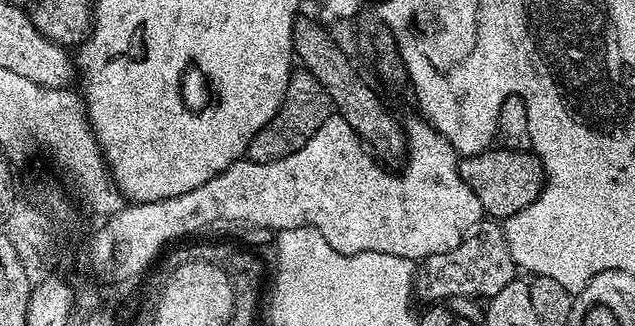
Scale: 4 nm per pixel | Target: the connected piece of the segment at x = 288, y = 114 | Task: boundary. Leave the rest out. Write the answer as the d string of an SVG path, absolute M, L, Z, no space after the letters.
M304 69L292 70L289 77L289 85L285 89L285 97L281 101L281 109L260 131L249 141L246 158L254 163L268 163L269 161L281 161L281 157L289 157L297 153L325 125L325 121L333 113L333 106L329 93L322 88L320 81L313 77L313 73Z

